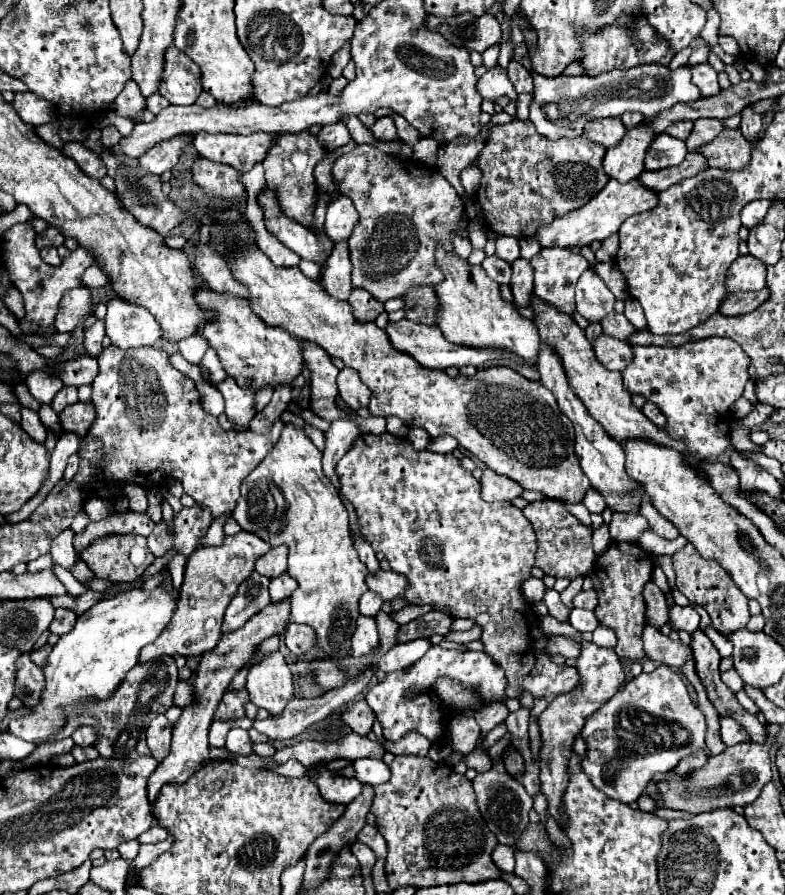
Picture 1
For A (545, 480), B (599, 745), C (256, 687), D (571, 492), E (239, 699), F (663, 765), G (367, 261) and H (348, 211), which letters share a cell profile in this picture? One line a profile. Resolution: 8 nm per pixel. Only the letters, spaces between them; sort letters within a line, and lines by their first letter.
A D
B F
C
E
G
H

